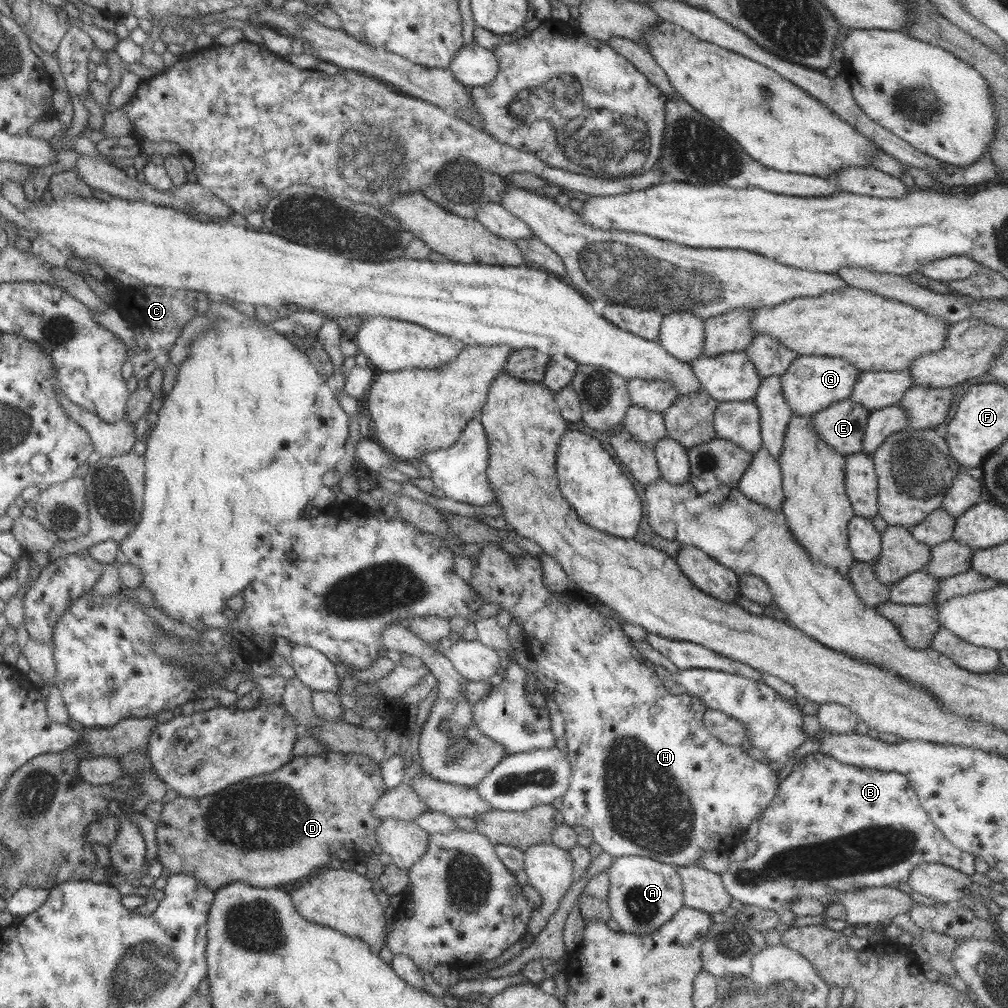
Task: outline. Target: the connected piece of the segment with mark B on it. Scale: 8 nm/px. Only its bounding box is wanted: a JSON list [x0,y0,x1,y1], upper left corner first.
[719,752,976,915]

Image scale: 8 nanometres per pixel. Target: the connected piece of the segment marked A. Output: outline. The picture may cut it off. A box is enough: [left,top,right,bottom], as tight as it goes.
[609,856,684,935]

